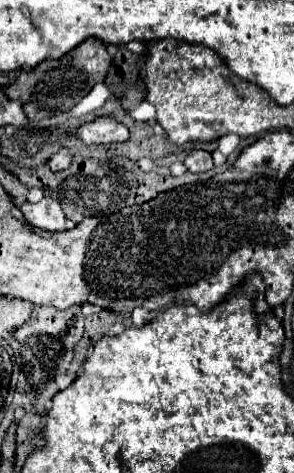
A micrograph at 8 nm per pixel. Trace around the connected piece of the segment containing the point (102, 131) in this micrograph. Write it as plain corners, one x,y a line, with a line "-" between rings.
98,116
94,122
86,122
74,130
74,136
86,146
114,144
128,140
128,128
114,116

